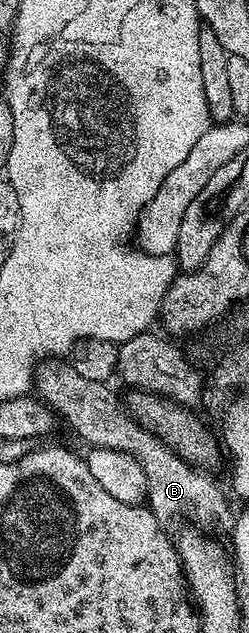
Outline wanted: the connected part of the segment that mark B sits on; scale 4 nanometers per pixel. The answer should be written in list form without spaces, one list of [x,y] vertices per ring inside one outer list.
[[[50,356],[39,361],[33,371],[32,390],[41,401],[45,402],[59,419],[62,418],[87,442],[87,447],[100,449],[118,449],[130,453],[139,461],[147,476],[148,505],[163,524],[174,522],[177,518],[192,518],[200,522],[214,522],[218,518],[218,486],[210,479],[209,473],[203,472],[197,466],[189,466],[176,452],[172,452],[152,432],[148,432],[128,413],[127,407],[118,403],[118,398],[109,390],[105,382],[88,380],[80,376],[69,360],[59,360]]]

